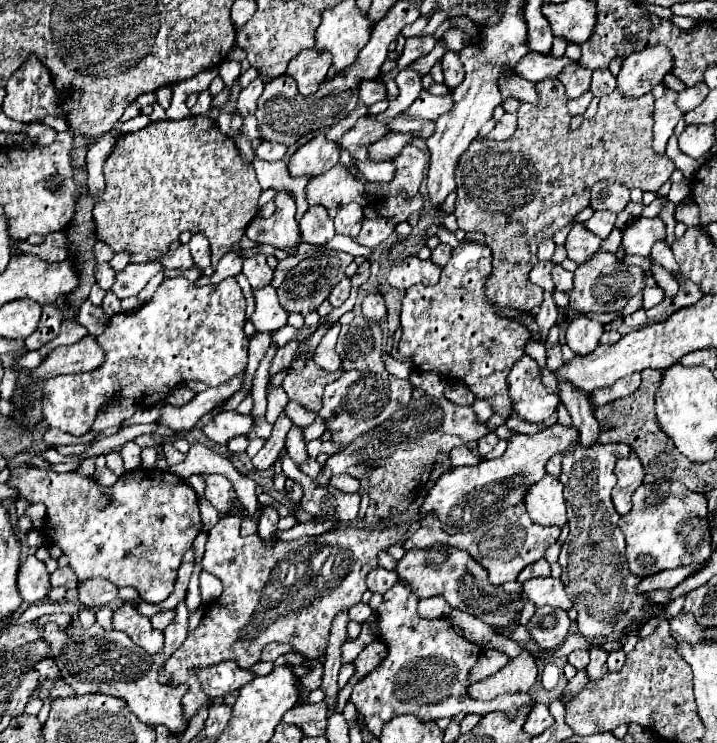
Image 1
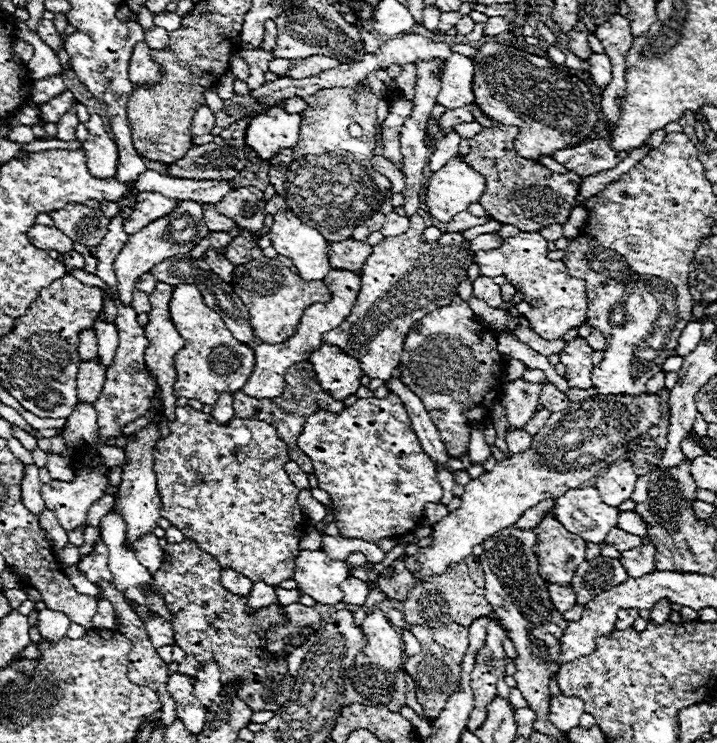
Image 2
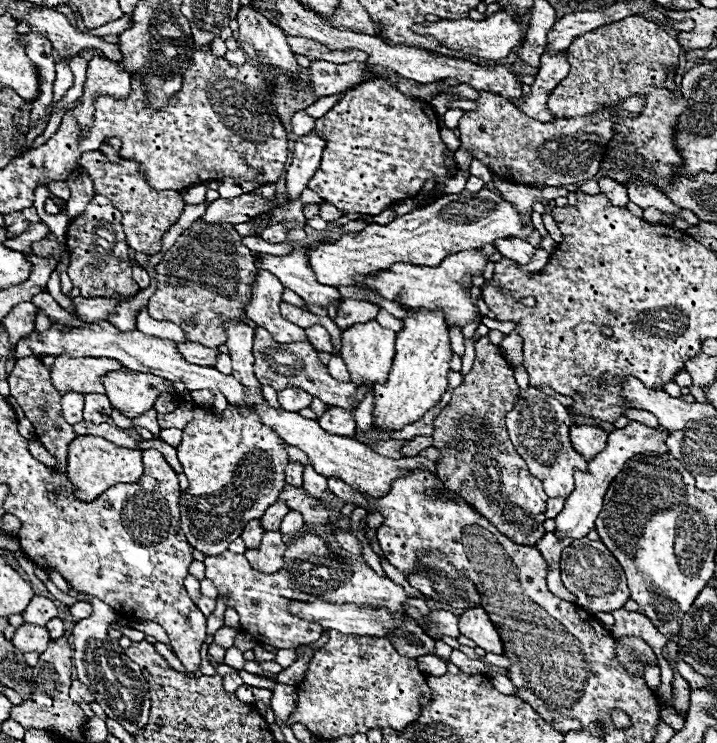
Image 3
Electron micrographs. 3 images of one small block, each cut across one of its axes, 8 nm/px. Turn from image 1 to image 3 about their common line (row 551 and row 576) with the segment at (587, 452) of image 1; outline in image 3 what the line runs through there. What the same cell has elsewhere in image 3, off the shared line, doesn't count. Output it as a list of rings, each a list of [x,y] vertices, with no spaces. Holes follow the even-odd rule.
[[[582,538],[566,546],[560,558],[560,572],[562,572],[564,586],[578,596],[578,606],[582,606],[584,610],[612,612],[622,608],[630,598],[630,590],[626,586],[626,576],[622,566],[600,540],[594,542],[594,540]]]

